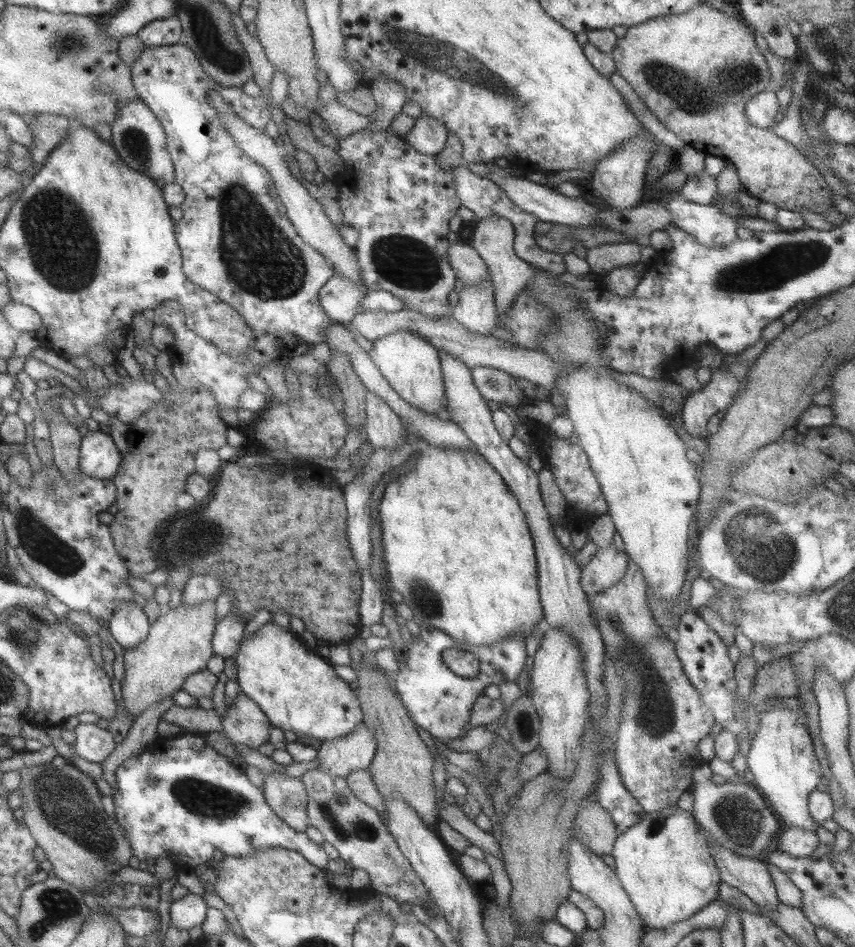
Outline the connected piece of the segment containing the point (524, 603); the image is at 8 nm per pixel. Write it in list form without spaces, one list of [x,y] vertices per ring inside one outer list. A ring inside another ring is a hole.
[[[424,445],[419,449],[416,462],[408,467],[406,473],[396,476],[387,484],[382,502],[379,505],[379,521],[381,522],[383,546],[385,548],[385,561],[387,564],[386,579],[392,590],[404,596],[403,603],[413,610],[413,616],[423,622],[434,625],[434,628],[445,632],[458,642],[467,642],[474,646],[490,646],[499,640],[504,640],[521,632],[528,636],[539,624],[545,623],[543,606],[538,594],[538,565],[535,555],[535,546],[532,533],[529,530],[526,516],[514,494],[508,489],[506,483],[492,465],[478,453],[472,450],[444,449]]]

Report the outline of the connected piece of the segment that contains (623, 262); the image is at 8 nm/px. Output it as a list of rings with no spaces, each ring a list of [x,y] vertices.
[[[624,242],[601,245],[587,250],[586,260],[593,268],[593,274],[607,274],[611,270],[614,270],[620,266],[626,266],[627,264],[634,265],[635,263],[638,263],[640,261],[640,256],[642,256],[642,252],[640,252],[639,243]]]

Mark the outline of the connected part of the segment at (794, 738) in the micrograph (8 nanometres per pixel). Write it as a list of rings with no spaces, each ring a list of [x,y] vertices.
[[[772,707],[761,712],[760,725],[751,743],[747,765],[755,776],[753,781],[765,796],[783,827],[803,828],[817,833],[819,824],[811,817],[809,796],[820,787],[822,768],[814,754],[814,743],[808,728],[792,710],[784,707]]]

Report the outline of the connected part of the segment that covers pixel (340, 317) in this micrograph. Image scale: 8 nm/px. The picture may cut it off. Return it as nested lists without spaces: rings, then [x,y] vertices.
[[[334,275],[319,290],[319,301],[325,313],[336,323],[348,324],[359,311],[359,302],[370,290],[361,284]]]

